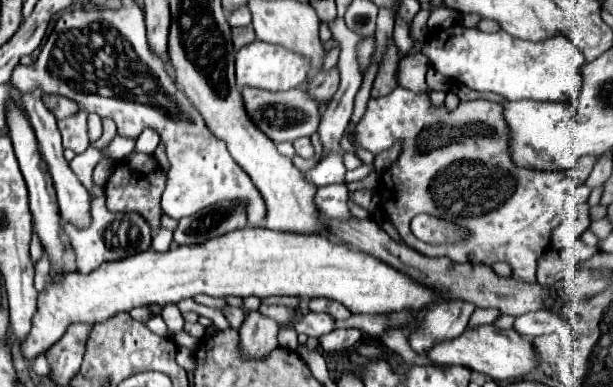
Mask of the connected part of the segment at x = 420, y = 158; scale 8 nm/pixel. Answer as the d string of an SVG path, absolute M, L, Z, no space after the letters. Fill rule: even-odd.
M396 87L392 93L384 97L372 97L368 101L364 117L358 121L354 131L354 143L372 155L378 155L396 143L402 143L402 151L394 165L390 165L382 177L382 209L400 233L402 243L410 245L422 255L428 257L450 257L458 263L484 263L494 265L496 261L506 261L512 265L512 275L524 279L528 283L536 281L536 263L538 257L546 251L550 243L550 233L560 225L562 207L564 207L564 193L570 181L586 181L590 171L594 169L594 155L586 155L578 159L578 165L568 171L538 171L538 169L524 169L512 161L510 155L510 127L502 115L504 107L500 103L476 99L476 101L462 101L454 111L442 107L432 107L430 93L414 93L404 87ZM426 213L448 223L454 223L462 229L468 229L470 235L462 241L450 245L430 245L416 239L410 231L412 217Z

